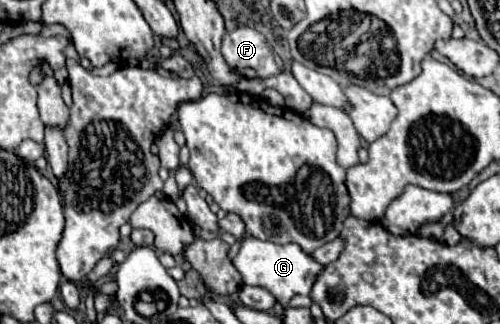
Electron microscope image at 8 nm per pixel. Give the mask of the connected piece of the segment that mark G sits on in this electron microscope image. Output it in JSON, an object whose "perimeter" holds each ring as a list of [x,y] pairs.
{"perimeter":[[[247,239],[235,255],[233,265],[241,273],[245,285],[267,289],[283,305],[287,305],[293,295],[309,295],[315,277],[323,269],[323,265],[319,265],[311,255],[303,253],[299,245],[275,245],[261,239]]]}

